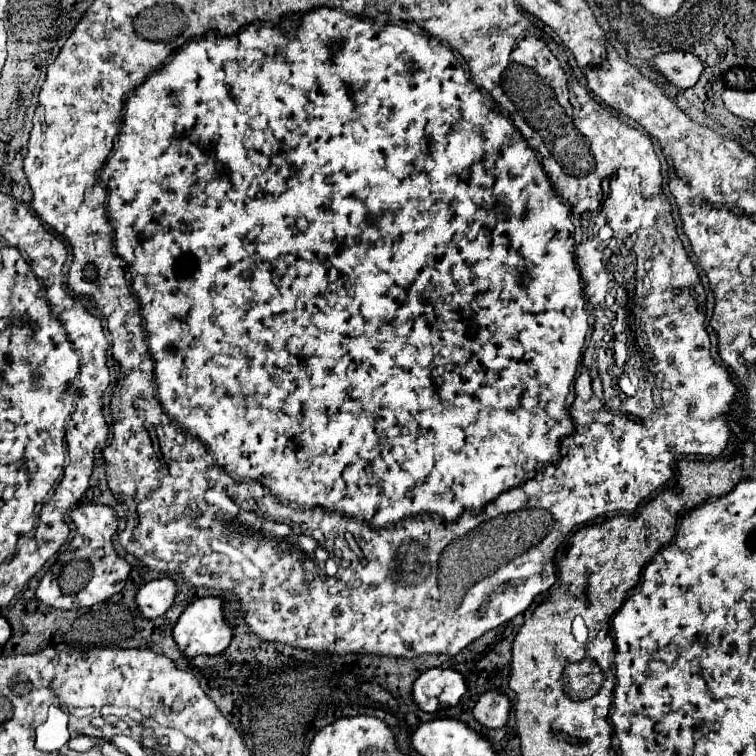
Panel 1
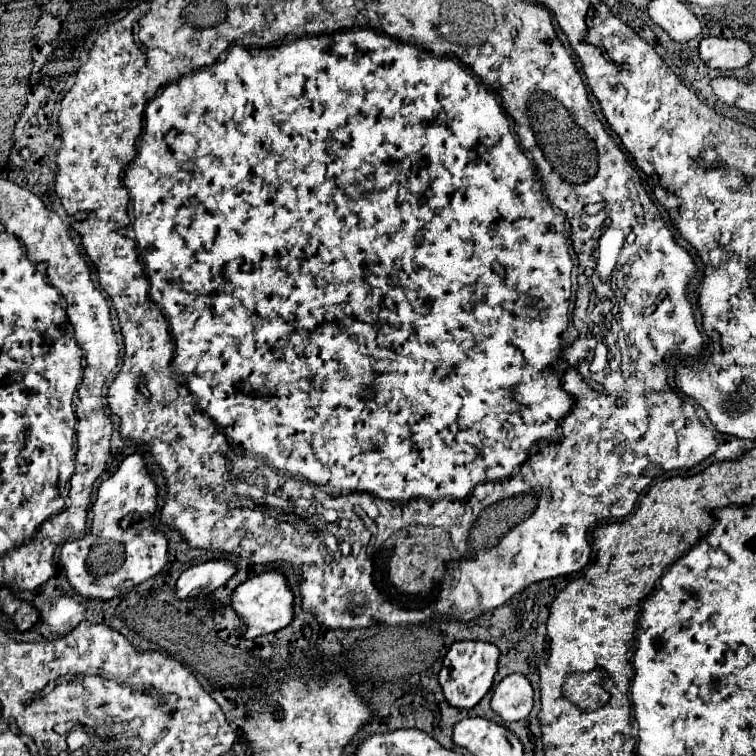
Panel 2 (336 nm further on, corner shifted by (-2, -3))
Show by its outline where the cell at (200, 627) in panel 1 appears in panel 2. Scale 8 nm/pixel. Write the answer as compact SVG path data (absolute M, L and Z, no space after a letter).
M264 572L260 576L254 576L244 584L240 584L230 594L230 606L238 614L240 622L244 624L242 636L248 640L256 640L264 634L284 628L292 620L292 600L294 600L294 594L280 572Z

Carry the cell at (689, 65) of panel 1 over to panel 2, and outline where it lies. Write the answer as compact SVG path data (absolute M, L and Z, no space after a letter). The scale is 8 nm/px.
M704 38L698 46L700 60L714 70L732 70L750 62L752 50L736 38Z

